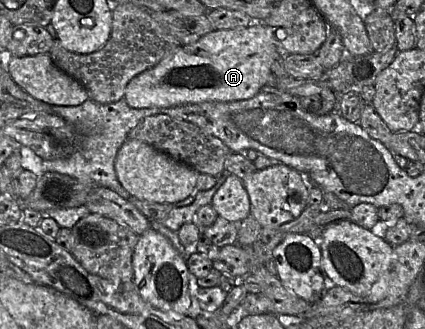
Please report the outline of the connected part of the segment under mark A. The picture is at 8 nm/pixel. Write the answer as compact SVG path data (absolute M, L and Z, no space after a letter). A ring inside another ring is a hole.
M254 22L244 28L212 31L192 44L177 46L157 65L131 79L124 99L130 107L143 109L252 98L273 79L271 65L282 58L274 30Z

